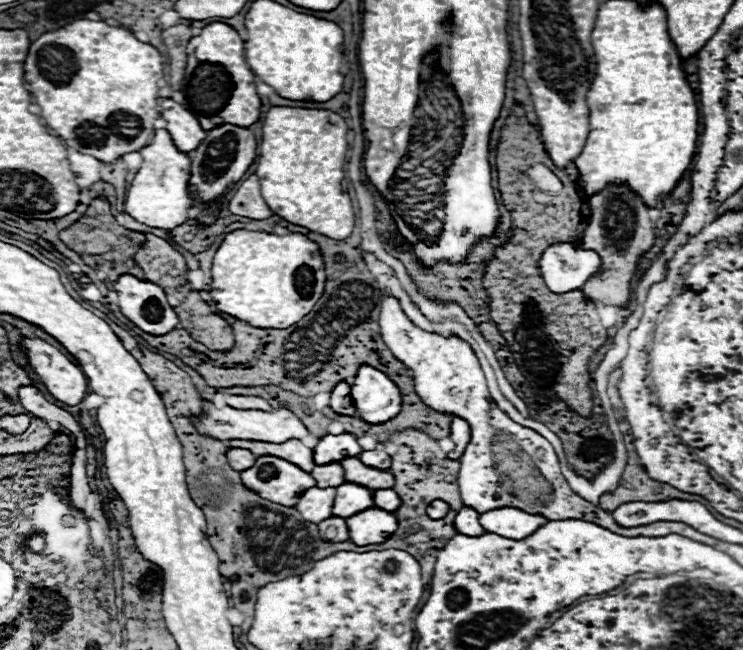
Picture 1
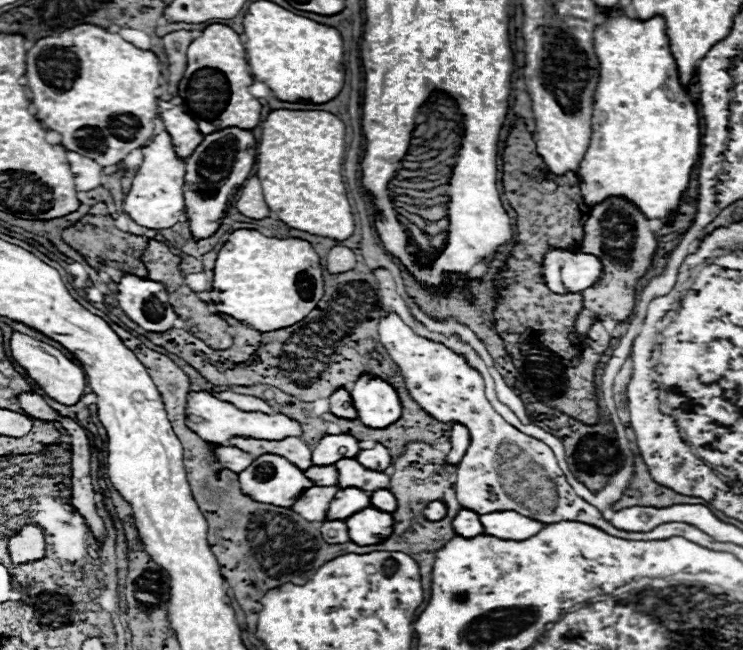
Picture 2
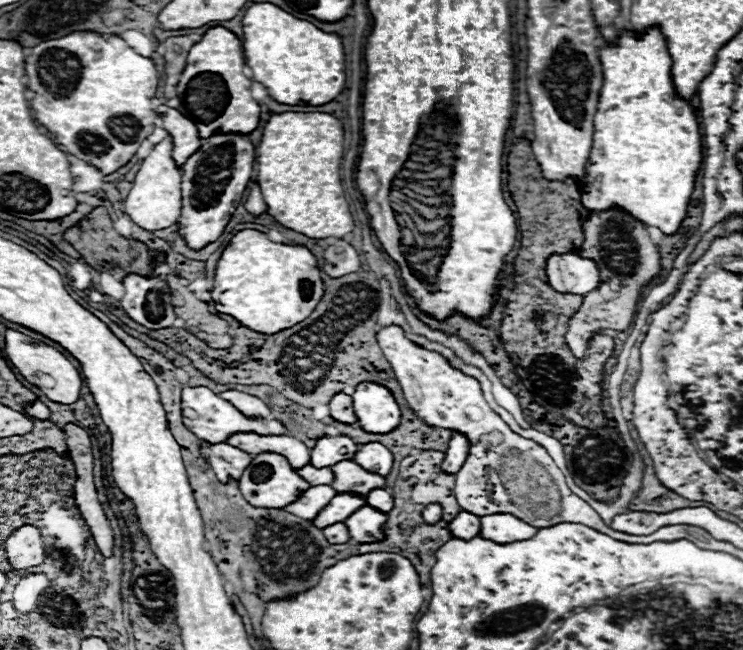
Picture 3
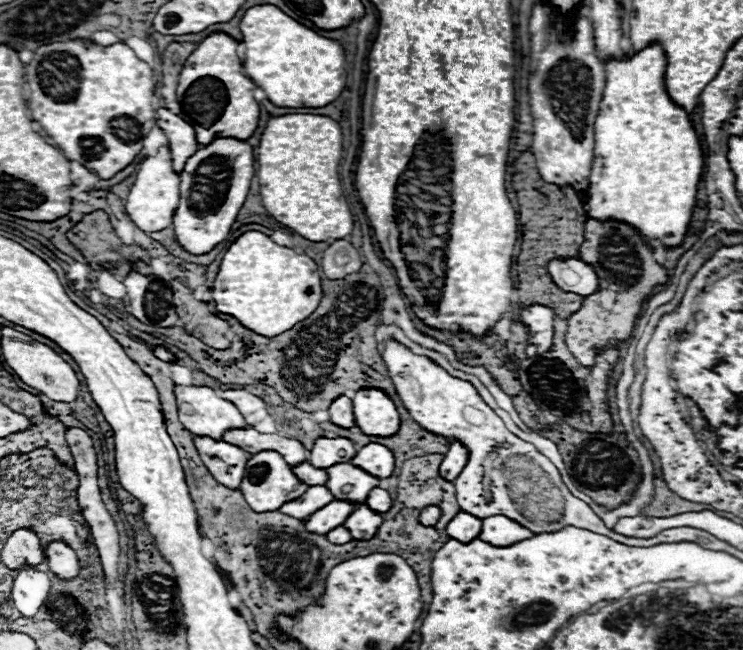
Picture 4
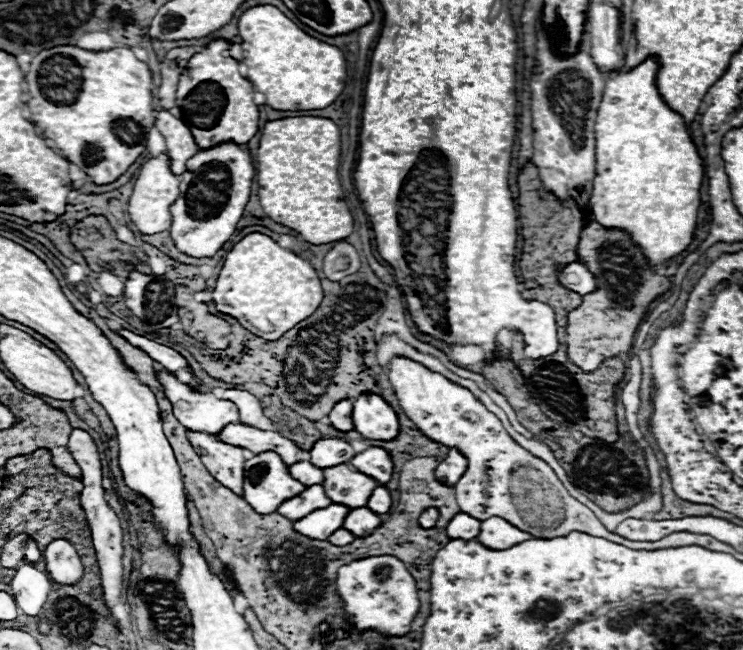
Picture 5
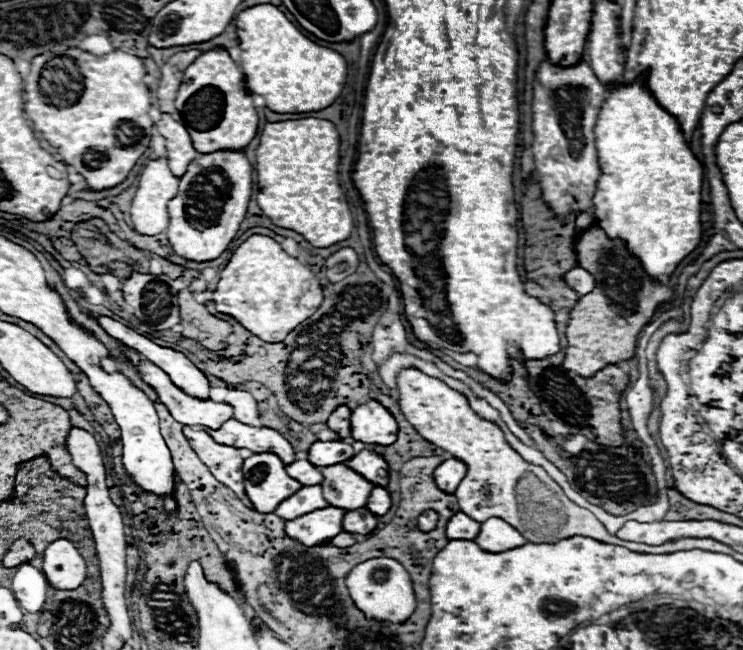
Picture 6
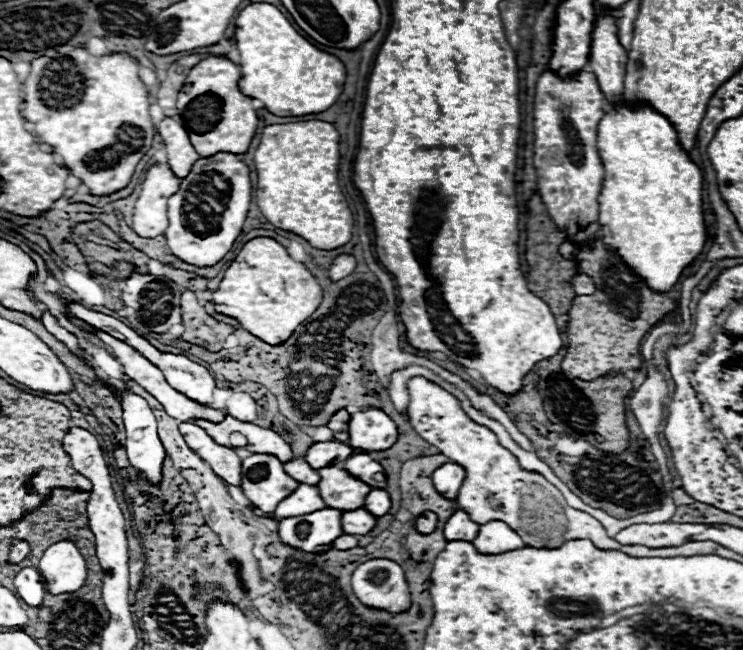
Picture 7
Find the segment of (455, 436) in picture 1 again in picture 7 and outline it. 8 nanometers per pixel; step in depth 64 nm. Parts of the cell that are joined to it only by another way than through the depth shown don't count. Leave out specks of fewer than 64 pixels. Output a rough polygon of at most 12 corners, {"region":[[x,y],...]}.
{"region":[[448,462],[434,470],[432,482],[442,496],[456,498],[464,468]]}

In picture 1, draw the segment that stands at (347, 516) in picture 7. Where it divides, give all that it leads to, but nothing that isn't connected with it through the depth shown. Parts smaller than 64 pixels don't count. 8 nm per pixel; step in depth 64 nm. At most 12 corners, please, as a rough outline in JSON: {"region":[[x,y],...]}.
{"region":[[380,508],[346,518],[356,546],[384,542],[398,520]]}

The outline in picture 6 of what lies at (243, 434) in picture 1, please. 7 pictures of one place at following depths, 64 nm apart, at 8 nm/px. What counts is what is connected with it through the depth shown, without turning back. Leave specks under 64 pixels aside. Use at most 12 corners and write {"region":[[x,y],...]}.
{"region":[[128,358],[156,388],[174,420],[184,426],[220,428],[234,418],[230,404],[200,400],[172,384],[156,364]]}

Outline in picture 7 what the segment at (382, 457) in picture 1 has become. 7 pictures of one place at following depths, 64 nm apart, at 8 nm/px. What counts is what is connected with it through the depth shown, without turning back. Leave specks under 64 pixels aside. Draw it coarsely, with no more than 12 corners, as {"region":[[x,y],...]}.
{"region":[[364,452],[342,466],[372,488],[386,488],[382,464]]}

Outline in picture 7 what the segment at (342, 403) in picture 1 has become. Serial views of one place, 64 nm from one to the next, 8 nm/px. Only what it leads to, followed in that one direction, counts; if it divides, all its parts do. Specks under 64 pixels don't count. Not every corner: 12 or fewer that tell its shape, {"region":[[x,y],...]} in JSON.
{"region":[[346,410],[330,418],[328,428],[336,440],[348,440],[348,414]]}

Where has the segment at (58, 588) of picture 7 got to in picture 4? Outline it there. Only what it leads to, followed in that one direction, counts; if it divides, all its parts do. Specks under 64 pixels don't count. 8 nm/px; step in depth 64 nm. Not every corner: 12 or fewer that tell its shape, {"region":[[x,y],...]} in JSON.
{"region":[[64,542],[44,550],[50,570],[58,578],[74,578],[80,572],[76,552]]}

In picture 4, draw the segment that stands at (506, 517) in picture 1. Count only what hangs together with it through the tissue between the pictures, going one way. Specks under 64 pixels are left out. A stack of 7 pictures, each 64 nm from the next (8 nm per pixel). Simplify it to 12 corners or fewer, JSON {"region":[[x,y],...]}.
{"region":[[496,514],[482,520],[478,538],[510,546],[532,536],[516,520]]}

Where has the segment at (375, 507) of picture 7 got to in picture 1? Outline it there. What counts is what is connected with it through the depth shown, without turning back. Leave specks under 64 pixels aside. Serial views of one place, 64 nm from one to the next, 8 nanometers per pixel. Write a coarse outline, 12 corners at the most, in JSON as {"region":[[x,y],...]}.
{"region":[[376,490],[374,492],[374,506],[396,512],[402,500],[394,492]]}

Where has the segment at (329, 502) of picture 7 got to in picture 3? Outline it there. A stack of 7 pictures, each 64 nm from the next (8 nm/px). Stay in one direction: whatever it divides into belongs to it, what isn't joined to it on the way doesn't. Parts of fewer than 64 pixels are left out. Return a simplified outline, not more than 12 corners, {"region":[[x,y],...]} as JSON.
{"region":[[352,460],[332,466],[336,492],[366,496],[386,478]]}

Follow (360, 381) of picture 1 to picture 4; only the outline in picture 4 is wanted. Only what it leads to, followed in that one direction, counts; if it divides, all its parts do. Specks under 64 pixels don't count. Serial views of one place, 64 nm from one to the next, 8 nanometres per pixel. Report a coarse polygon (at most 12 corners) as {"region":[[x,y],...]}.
{"region":[[382,390],[352,398],[356,426],[368,436],[398,432],[400,414]]}

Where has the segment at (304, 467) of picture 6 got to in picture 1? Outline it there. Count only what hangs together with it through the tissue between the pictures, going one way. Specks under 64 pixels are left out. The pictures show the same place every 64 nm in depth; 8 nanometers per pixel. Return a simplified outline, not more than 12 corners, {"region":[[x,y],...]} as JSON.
{"region":[[338,462],[314,466],[310,472],[320,488],[344,482]]}

